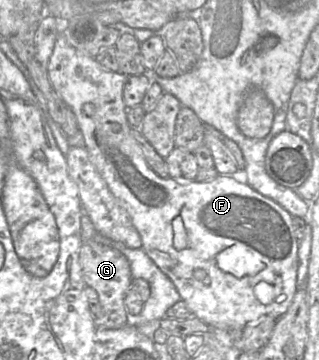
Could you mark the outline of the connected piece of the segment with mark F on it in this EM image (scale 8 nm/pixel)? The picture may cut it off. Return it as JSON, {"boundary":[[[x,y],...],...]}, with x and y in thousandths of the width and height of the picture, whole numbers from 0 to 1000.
{"boundary":[[[188,89],[144,192],[150,217],[169,250],[238,322],[248,364],[266,386],[266,408],[273,411],[288,453],[298,458],[320,494],[332,503],[348,533],[401,589],[423,633],[436,644],[445,664],[448,697],[539,781],[567,825],[567,833],[586,844],[608,878],[649,900],[658,911],[712,917],[762,917],[781,897],[806,894],[821,883],[871,886],[887,878],[912,850],[918,828],[931,811],[937,669],[925,647],[918,600],[856,553],[815,539],[774,508],[749,508],[721,489],[687,486],[674,500],[652,508],[614,503],[574,506],[558,503],[555,497],[502,492],[461,456],[414,383],[414,356],[398,333],[398,297],[386,278],[389,236],[408,211],[323,186],[295,158],[263,150],[226,131]]]}

